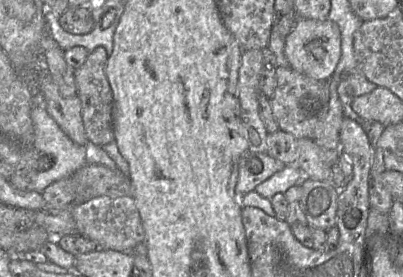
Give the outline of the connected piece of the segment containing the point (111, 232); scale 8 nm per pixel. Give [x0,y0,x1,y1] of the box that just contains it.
[71,196,145,254]

